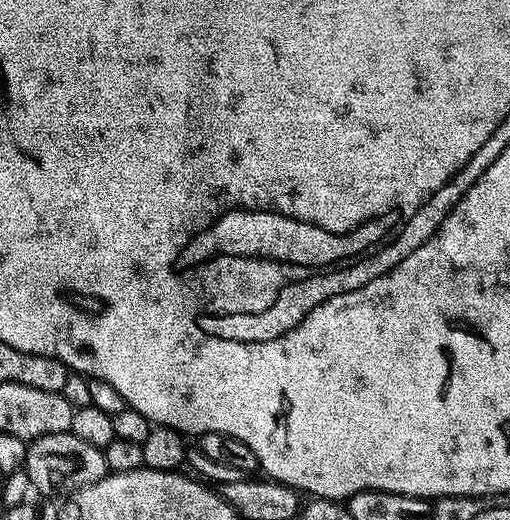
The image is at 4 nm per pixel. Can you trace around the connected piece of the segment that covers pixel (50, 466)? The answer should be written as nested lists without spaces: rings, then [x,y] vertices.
[[[72,432],[43,435],[25,447],[23,473],[44,498],[64,496],[83,485],[92,485],[109,475],[103,449],[91,446]]]

